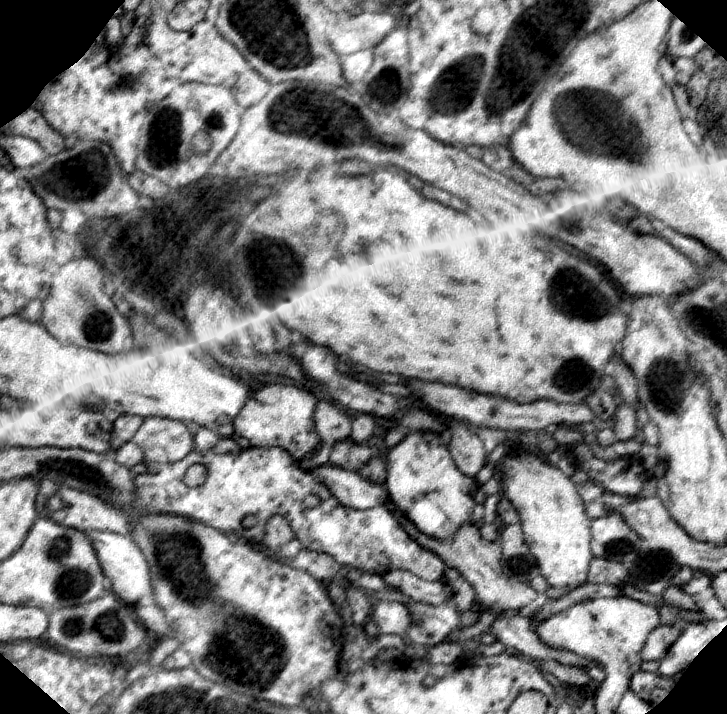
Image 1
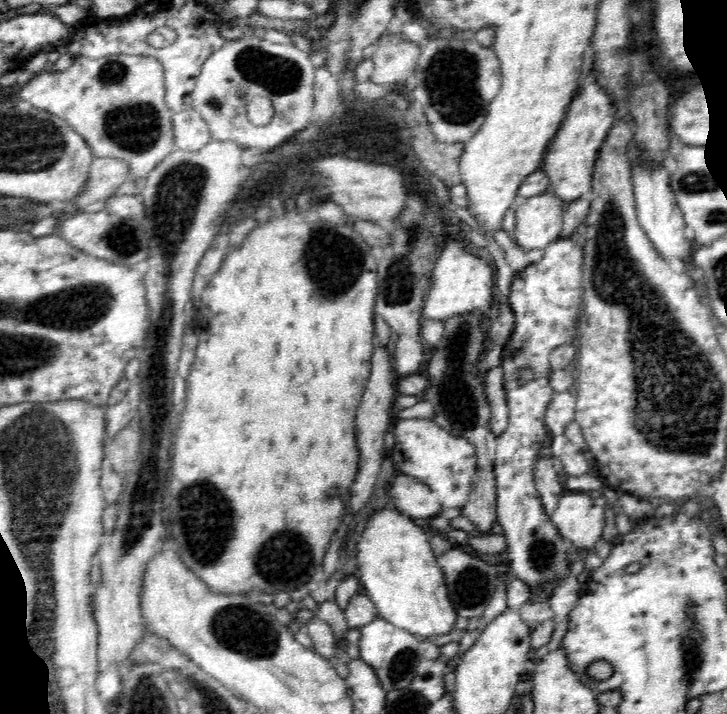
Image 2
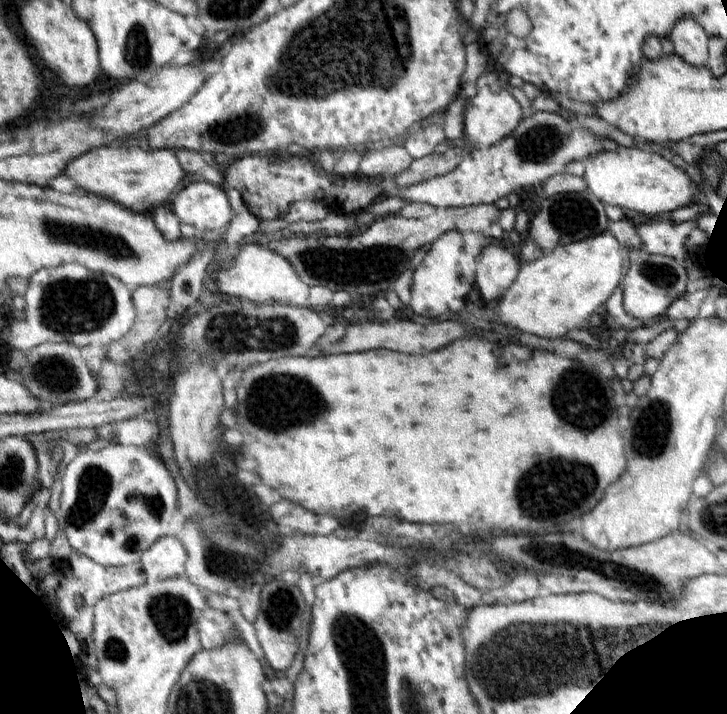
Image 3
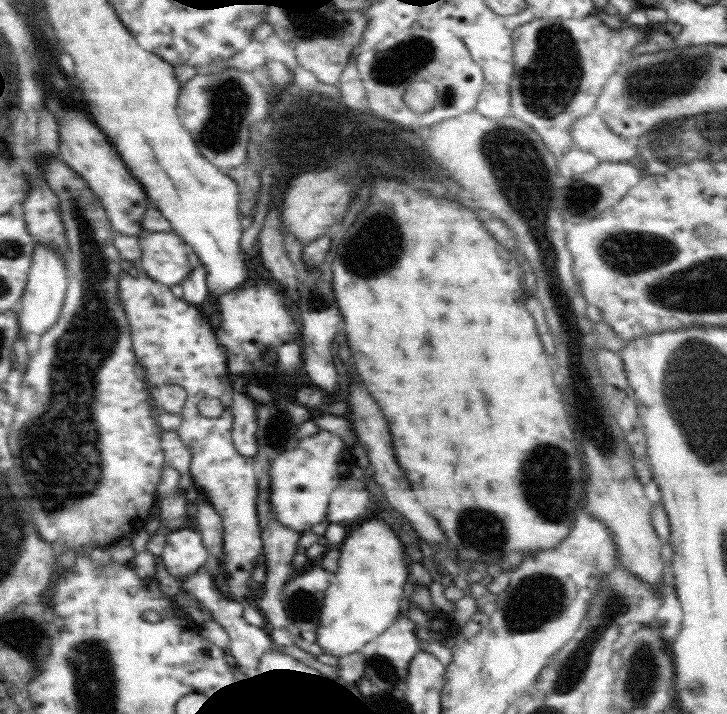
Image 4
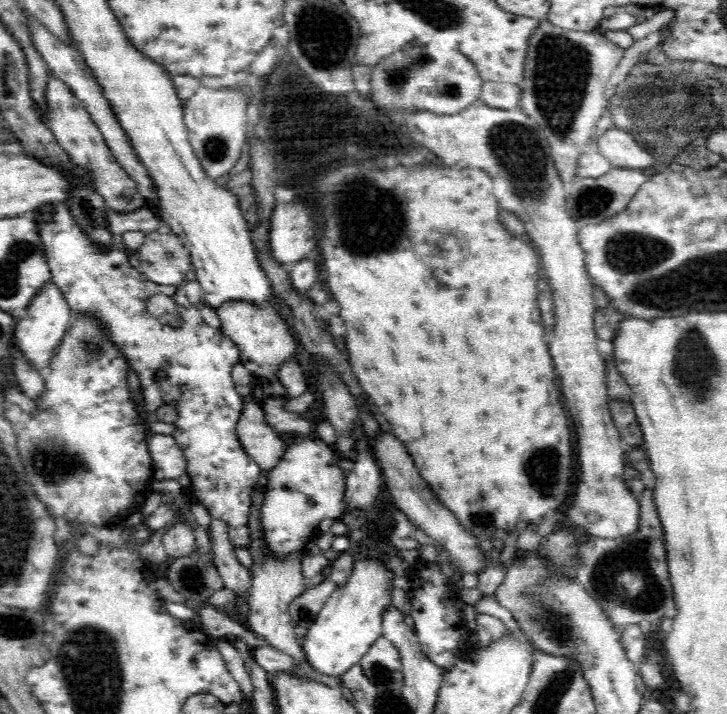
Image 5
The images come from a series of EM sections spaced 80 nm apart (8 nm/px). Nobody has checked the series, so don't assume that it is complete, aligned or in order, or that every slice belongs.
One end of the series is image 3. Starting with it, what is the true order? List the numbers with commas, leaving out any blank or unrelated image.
3, 2, 4, 1, 5

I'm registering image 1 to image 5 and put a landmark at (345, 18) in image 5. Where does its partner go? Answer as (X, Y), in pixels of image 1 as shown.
(90, 150)

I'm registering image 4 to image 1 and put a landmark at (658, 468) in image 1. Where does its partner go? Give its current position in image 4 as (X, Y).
(468, 649)

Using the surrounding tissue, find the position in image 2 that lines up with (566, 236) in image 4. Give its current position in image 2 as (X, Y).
(140, 277)

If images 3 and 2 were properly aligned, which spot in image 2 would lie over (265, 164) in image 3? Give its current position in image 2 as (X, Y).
(568, 291)

